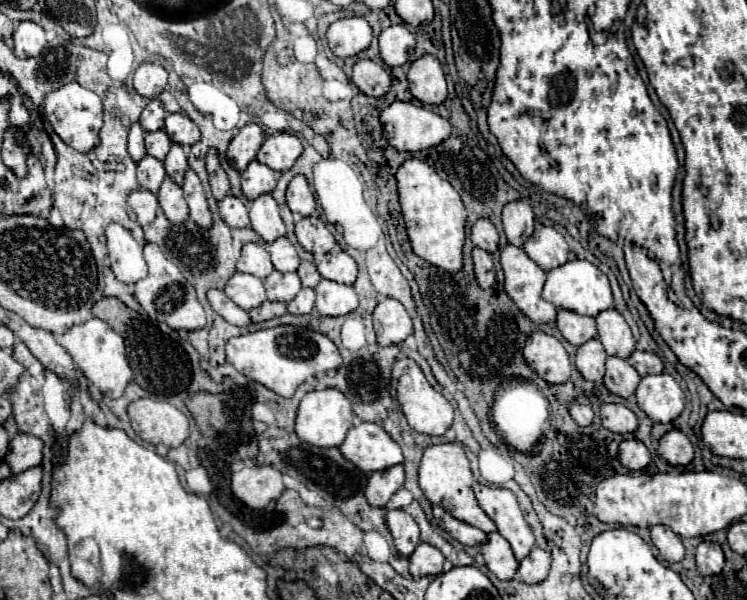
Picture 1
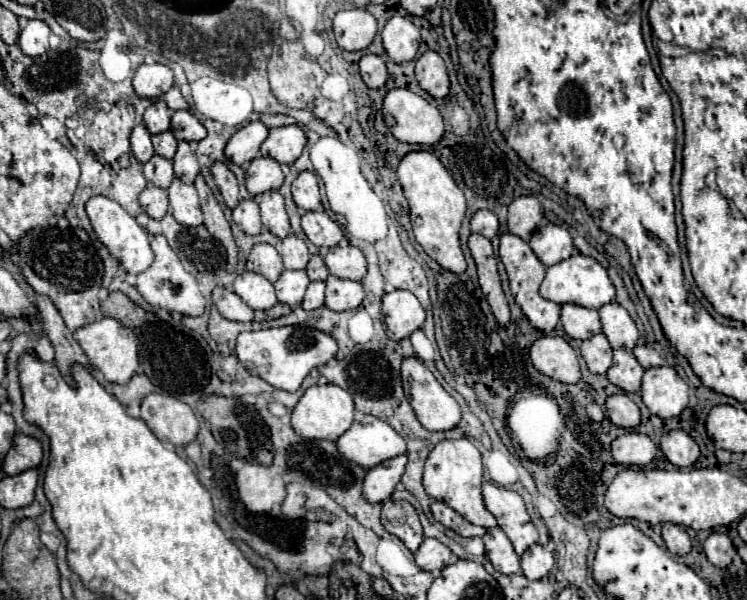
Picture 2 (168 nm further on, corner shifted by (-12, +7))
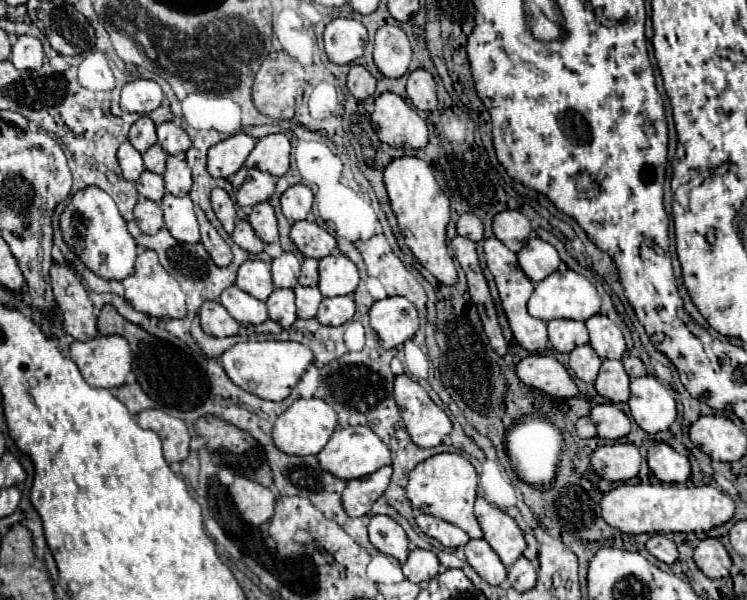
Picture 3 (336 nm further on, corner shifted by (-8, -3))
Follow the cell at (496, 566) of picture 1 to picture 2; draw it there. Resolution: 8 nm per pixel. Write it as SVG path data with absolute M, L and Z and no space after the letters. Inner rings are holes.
M490 528L482 536L486 544L486 556L494 564L494 568L502 574L518 574L520 572L520 556L514 552L510 538L502 528Z

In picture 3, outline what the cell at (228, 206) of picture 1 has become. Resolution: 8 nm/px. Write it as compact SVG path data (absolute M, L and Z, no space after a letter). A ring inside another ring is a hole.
M238 220L236 228L232 232L232 240L246 252L250 254L260 254L264 250L264 242L256 236L252 226L246 220Z

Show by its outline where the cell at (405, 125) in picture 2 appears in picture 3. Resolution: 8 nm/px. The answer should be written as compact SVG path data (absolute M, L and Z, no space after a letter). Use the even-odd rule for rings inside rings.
M384 92L374 102L370 116L376 136L394 148L424 148L428 144L428 126L400 96Z

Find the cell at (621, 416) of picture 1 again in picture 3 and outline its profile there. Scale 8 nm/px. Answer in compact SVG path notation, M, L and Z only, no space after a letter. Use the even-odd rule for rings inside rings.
M600 404L590 410L590 420L596 426L600 438L618 440L630 432L628 416L614 404Z

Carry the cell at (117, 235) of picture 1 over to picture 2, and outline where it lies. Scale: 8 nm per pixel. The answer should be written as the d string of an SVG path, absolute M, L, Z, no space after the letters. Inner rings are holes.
M96 196L96 198L88 200L86 210L88 210L88 218L92 222L92 228L94 228L96 236L104 242L104 246L112 252L112 256L118 258L118 262L124 266L126 272L140 274L154 262L148 232L142 226L138 226L136 218L132 218L118 202L112 202L104 196Z

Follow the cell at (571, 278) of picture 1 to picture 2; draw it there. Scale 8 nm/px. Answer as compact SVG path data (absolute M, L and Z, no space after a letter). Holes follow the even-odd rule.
M578 254L578 256L572 256L564 262L558 262L556 266L550 266L548 272L546 272L546 278L540 286L540 294L556 304L578 304L578 306L584 306L584 308L602 308L604 304L612 302L616 298L616 288L606 272L606 268L596 262L592 256L584 256L584 254Z

